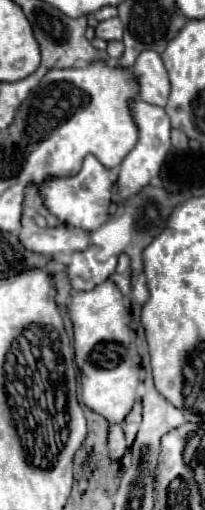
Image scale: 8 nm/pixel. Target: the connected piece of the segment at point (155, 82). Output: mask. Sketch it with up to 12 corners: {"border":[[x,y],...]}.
{"border":[[146,50],[132,70],[138,98],[164,108],[170,82],[162,58]]}

